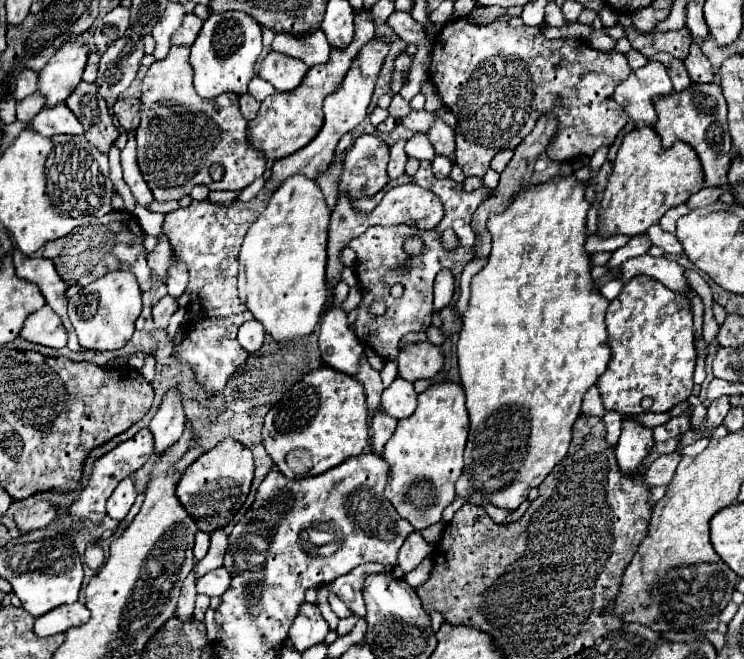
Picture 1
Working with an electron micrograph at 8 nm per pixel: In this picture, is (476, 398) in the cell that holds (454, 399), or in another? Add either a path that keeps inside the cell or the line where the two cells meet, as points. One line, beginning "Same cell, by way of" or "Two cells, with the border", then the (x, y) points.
Two cells, with the border (458, 479), (464, 468), (464, 449), (466, 448), (470, 430), (466, 394), (461, 383)

